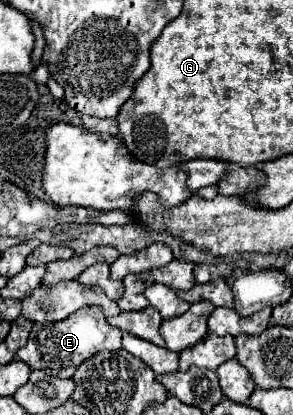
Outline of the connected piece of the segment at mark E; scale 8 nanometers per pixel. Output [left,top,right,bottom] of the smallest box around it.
[18,306,122,378]

